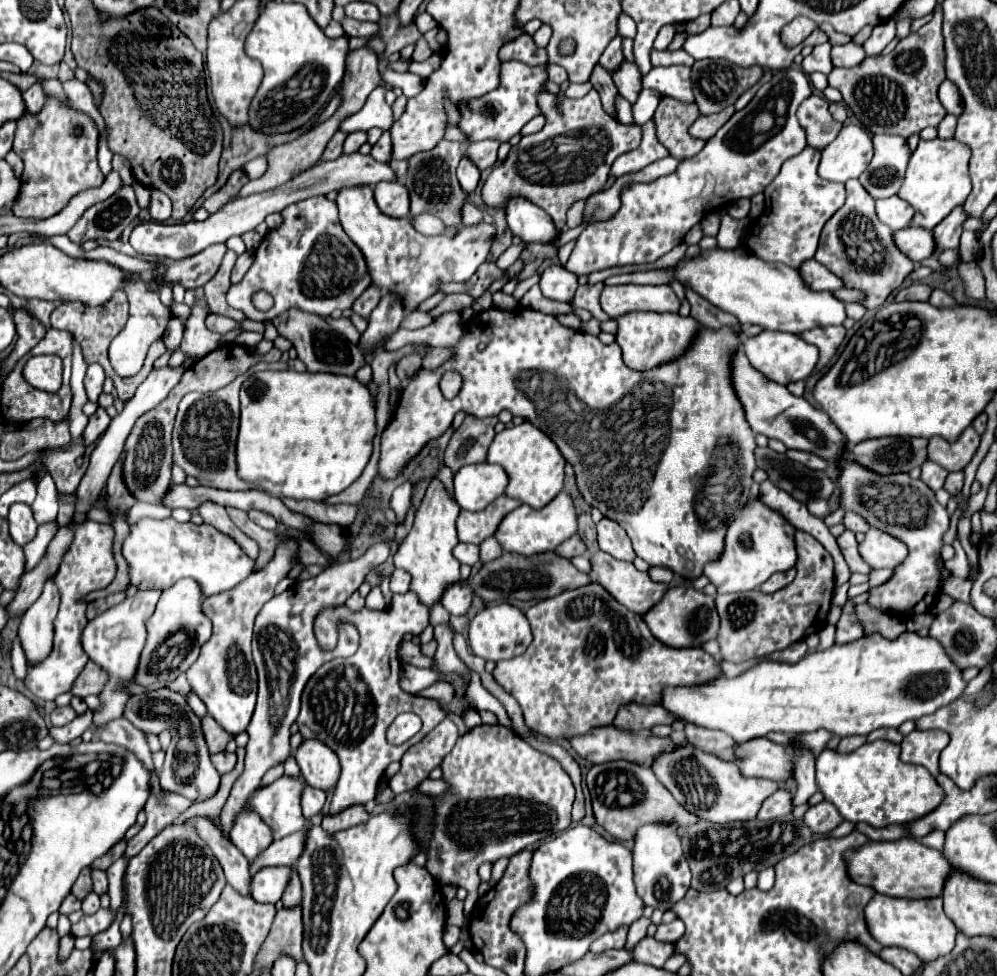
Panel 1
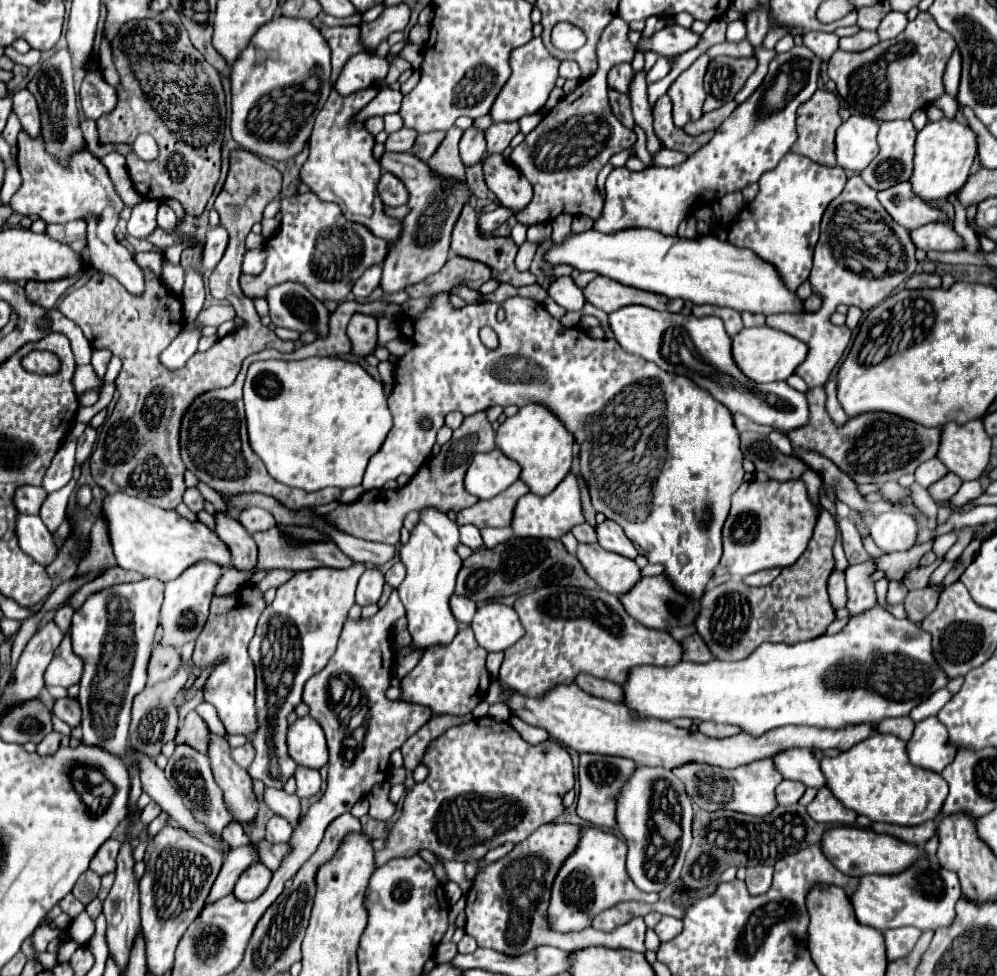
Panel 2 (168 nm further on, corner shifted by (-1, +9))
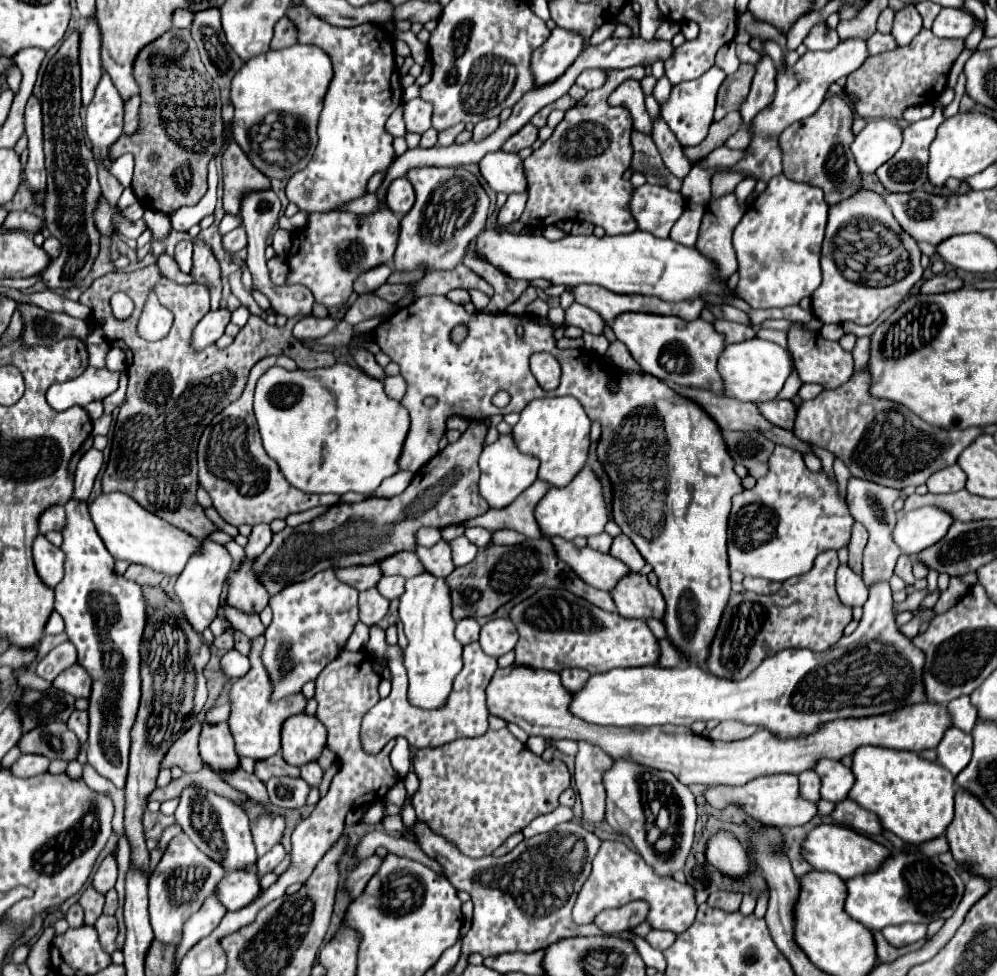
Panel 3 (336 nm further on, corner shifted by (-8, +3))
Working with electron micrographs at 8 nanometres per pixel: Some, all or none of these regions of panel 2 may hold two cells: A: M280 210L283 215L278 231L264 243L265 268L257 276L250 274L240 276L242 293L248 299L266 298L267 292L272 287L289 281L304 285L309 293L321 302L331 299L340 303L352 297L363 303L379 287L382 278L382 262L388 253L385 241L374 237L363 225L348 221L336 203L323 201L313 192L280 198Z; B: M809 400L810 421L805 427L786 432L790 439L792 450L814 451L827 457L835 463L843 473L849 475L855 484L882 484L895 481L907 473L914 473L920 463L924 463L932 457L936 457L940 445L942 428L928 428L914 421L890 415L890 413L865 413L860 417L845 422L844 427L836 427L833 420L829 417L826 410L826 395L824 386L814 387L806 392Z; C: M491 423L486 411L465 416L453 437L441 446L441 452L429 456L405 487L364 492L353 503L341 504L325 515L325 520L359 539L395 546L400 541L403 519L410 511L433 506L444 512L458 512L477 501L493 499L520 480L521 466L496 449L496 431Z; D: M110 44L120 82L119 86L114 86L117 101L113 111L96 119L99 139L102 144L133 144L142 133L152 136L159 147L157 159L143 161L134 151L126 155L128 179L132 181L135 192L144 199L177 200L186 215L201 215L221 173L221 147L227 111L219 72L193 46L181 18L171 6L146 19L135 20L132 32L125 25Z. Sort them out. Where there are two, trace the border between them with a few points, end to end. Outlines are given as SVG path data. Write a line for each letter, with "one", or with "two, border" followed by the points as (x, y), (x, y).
A: two, border (381, 264), (375, 264), (370, 267), (352, 285), (351, 296)
B: one
C: two, border (495, 449), (478, 452), (470, 461), (463, 475), (464, 488), (480, 499)
D: one

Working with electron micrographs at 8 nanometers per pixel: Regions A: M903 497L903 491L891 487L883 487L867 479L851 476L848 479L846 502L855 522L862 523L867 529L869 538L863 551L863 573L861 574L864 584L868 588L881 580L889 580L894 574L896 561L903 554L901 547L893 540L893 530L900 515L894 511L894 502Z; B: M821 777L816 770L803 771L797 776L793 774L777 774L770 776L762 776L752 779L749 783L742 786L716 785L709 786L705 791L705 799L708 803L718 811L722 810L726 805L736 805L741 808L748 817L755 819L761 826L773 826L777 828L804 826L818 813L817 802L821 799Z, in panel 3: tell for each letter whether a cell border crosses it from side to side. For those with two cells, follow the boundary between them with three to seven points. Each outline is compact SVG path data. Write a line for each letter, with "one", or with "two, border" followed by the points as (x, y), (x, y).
A: one
B: two, border (797, 775), (799, 791), (816, 803)

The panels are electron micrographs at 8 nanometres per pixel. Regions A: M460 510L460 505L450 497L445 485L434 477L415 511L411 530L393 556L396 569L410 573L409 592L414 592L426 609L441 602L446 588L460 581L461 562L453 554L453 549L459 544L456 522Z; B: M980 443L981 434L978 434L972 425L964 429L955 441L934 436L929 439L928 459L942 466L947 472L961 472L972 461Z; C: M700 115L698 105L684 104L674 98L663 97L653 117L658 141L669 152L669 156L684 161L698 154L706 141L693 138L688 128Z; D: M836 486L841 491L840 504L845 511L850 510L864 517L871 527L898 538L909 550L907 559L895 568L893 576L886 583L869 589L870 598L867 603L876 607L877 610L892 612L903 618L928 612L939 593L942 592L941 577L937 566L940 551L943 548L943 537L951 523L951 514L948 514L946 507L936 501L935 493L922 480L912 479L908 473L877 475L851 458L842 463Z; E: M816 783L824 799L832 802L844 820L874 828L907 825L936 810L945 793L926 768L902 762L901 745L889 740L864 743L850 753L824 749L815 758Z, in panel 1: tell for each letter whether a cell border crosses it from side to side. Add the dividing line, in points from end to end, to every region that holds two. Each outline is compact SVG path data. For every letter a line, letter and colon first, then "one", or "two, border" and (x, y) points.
A: one
B: one
C: one
D: one
E: one

